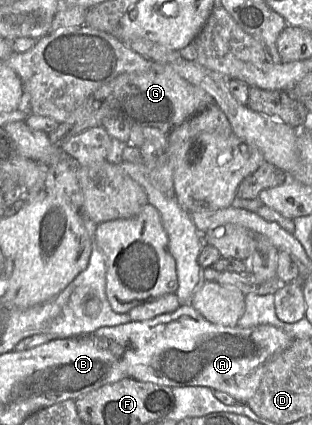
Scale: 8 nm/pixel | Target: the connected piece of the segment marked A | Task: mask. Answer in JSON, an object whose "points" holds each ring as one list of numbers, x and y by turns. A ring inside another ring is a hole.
{"points":[[190,303,151,320,101,327,86,337,91,337,97,346,110,350,119,359,121,369,129,378,170,388,204,386,229,394,239,404,246,404,254,396,269,360,286,350,293,342,291,336,271,325,240,328,211,323]]}

